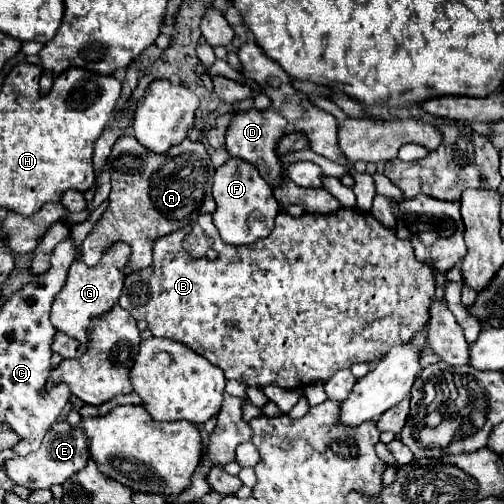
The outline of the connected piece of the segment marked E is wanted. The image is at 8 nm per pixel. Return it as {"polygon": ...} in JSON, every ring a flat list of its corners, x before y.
{"polygon":[[56,422,54,428,48,430,48,434,44,436,44,440,36,452,28,454,28,456,16,456,12,460,6,460,4,472,8,474,8,478,14,484,26,486,30,490,38,490,38,488,50,488,54,484,62,484,66,478,70,478,72,474,82,470,88,460,90,460,90,452,88,452,86,436,80,430,80,426,70,428,68,422]]}

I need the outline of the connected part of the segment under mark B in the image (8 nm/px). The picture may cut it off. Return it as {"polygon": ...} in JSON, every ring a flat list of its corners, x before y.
{"polygon":[[342,208,336,210,334,214,302,214,298,218,286,214,286,212,278,212,276,216,276,226,272,230,272,234,264,240,258,240,254,244,248,246,230,246,224,244,212,224,212,216,204,214,200,216,200,220,204,220,204,232,206,236,210,236,214,240,214,250,218,252,216,260,208,260,208,258,192,258,184,248,182,248,182,240,184,240,184,230,172,232,170,236,158,238,154,242,154,262,150,268,132,272,126,276,124,282,124,290,120,294,118,304,128,310,136,320,146,320,148,322,148,330,154,336,160,338,172,338,178,342,184,342,186,346,190,346,194,352,202,354,204,358,208,358,212,364,220,366,224,370,226,380,240,380,246,386,256,386,256,388,264,388,270,384,276,384,280,388,292,390,292,388,306,388,308,384,314,382,326,382,328,378,332,378,332,374,336,374,336,370,344,370,350,368,356,362,372,362,376,358,382,358,392,346,400,346,400,344,408,344,410,338,418,332,424,330,424,326,428,324,428,308,430,302,434,298,436,292,436,280,434,280,434,270,426,264,426,262,418,262,412,250,412,244,408,240,400,240,396,238,392,228,382,226,372,214,362,214,356,212,352,208]]}

